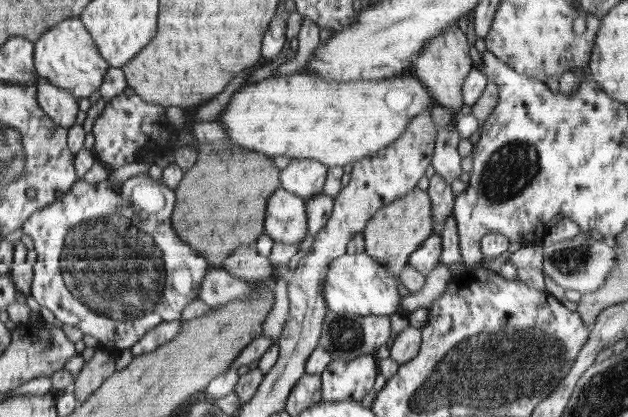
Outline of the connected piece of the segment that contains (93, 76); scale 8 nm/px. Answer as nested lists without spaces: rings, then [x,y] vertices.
[[[70,18],[60,22],[46,34],[46,38],[38,40],[38,50],[34,53],[34,62],[37,65],[39,76],[70,91],[76,98],[88,98],[92,92],[101,88],[105,74],[111,67],[90,32],[86,31],[85,24],[78,18]]]

